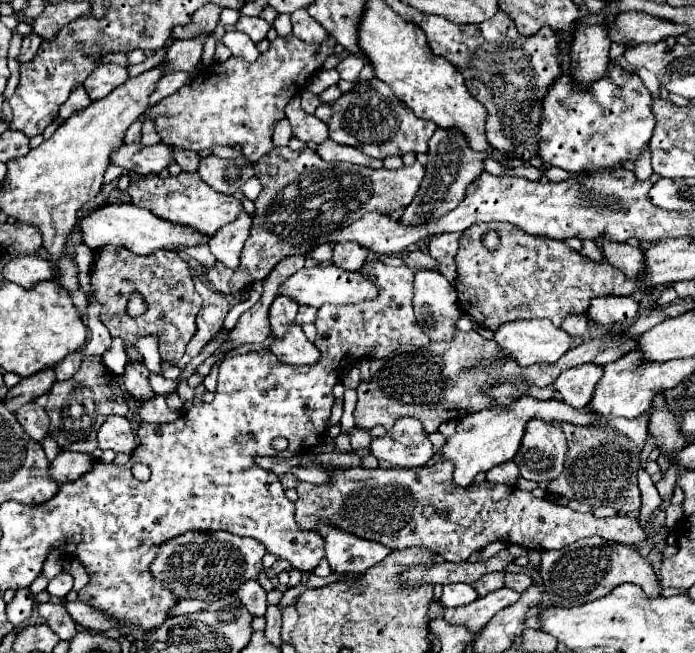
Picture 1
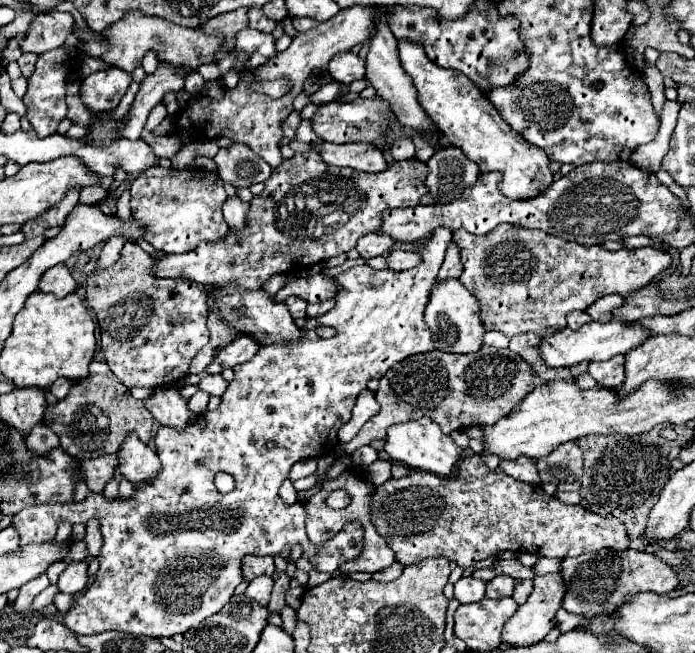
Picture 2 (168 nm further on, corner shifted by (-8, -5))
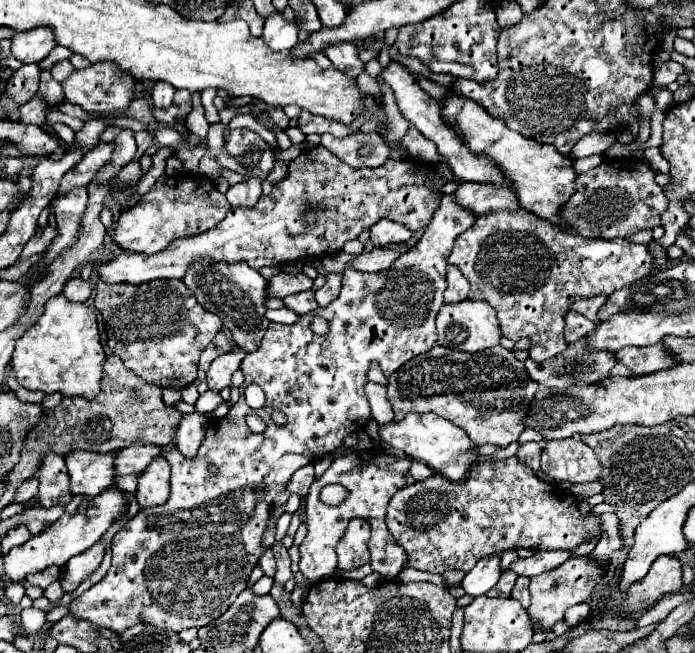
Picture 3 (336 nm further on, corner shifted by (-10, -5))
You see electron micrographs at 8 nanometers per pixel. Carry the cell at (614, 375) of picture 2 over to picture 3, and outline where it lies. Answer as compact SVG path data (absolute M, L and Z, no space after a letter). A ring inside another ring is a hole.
M662 343L650 347L622 347L620 351L616 351L616 359L628 365L636 377L676 367L674 359L670 359L670 355L662 351Z

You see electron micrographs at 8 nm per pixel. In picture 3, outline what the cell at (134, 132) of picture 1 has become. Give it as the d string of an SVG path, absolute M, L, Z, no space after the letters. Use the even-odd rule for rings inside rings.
M158 81L152 87L152 99L156 107L170 107L172 105L172 97L174 97L174 87L170 87L170 83L162 83Z

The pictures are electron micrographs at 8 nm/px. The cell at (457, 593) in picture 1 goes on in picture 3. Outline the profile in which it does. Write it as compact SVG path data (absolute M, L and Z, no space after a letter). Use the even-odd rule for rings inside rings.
M492 555L492 557L486 557L486 559L480 559L462 579L462 589L472 595L472 597L478 597L478 595L484 595L488 593L500 579L502 575L502 569L500 569L500 557L498 555Z

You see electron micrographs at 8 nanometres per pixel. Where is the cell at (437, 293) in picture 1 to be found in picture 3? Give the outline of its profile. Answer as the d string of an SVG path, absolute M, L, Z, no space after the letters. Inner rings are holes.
M462 301L456 305L444 305L436 317L438 345L448 349L458 349L466 353L476 353L500 343L500 323L494 307L486 301Z

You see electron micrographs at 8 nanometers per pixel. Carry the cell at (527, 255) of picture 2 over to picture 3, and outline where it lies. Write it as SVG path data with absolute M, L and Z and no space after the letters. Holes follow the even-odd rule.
M518 207L518 211L490 211L490 215L480 215L478 221L456 239L448 265L456 265L464 271L470 283L468 299L486 301L496 309L504 337L512 341L522 337L530 339L530 357L534 361L546 361L566 347L564 315L570 305L582 297L610 295L622 289L622 285L646 277L652 271L652 255L646 245L636 245L628 239L584 239Z

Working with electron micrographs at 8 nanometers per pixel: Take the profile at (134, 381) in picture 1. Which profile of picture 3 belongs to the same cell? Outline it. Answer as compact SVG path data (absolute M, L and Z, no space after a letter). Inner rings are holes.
M196 411L190 415L184 415L184 419L178 425L178 433L176 433L176 447L182 455L186 455L188 459L196 457L198 447L202 445L202 439L206 435L208 423L210 419Z

